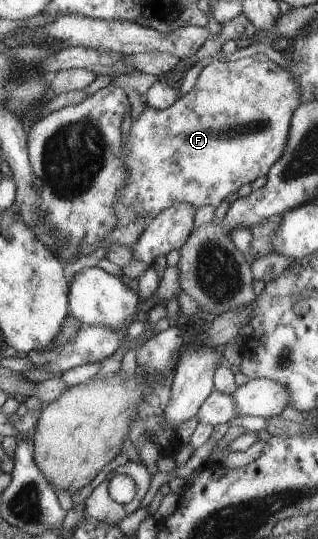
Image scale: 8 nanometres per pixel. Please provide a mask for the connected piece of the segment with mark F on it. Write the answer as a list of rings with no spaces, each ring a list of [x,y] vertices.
[[[255,54],[250,57],[241,58],[230,62],[222,62],[215,59],[211,64],[204,67],[199,74],[194,87],[186,94],[181,94],[178,100],[170,108],[158,110],[147,107],[142,112],[137,121],[133,122],[130,129],[130,135],[124,148],[124,162],[128,171],[126,187],[120,192],[120,199],[116,204],[116,216],[119,217],[122,226],[129,225],[149,213],[155,217],[164,209],[170,208],[173,204],[181,202],[193,204],[196,209],[203,205],[213,205],[216,208],[228,196],[236,193],[238,189],[246,183],[252,183],[259,177],[268,175],[271,166],[282,156],[284,145],[287,143],[290,123],[295,108],[300,104],[301,97],[299,84],[296,82],[294,75],[271,61],[265,54]]]

